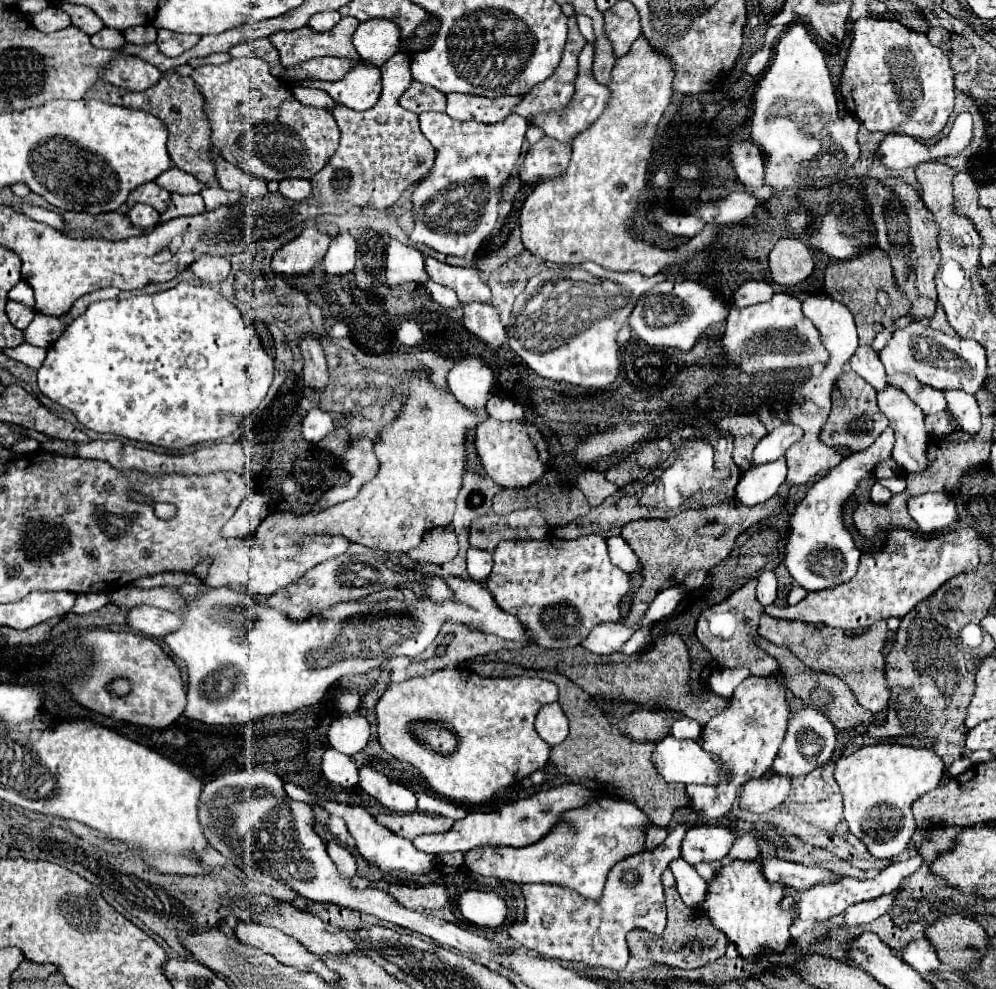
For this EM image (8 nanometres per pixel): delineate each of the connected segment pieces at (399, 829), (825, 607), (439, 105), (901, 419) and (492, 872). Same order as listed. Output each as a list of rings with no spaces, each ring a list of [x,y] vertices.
[[[380,813],[376,817],[386,829],[400,837],[418,837],[424,833],[444,833],[452,827],[452,819],[440,815],[424,815],[424,813]]]
[[[904,527],[886,529],[886,545],[880,551],[862,553],[858,573],[850,581],[830,589],[812,591],[794,607],[770,605],[764,611],[776,619],[824,623],[828,627],[838,627],[844,631],[864,629],[874,625],[876,621],[886,621],[890,617],[902,619],[922,599],[938,591],[950,577],[976,571],[978,543],[980,535],[974,527],[964,527],[942,535],[922,535]]]
[[[412,81],[410,87],[402,93],[400,105],[414,113],[424,111],[444,111],[446,109],[446,95],[430,85],[422,85],[418,81]]]
[[[888,387],[884,391],[878,393],[878,407],[880,411],[888,417],[894,433],[896,433],[896,445],[892,449],[892,459],[896,461],[896,465],[902,469],[902,471],[908,471],[908,473],[918,473],[918,471],[924,471],[930,461],[926,457],[926,449],[930,445],[930,435],[924,427],[924,413],[922,409],[918,409],[910,399],[908,395],[902,391],[902,389],[896,389],[896,387]]]
[[[603,795],[580,809],[563,813],[550,837],[528,847],[506,847],[506,845],[482,845],[470,849],[466,865],[484,877],[496,877],[500,881],[522,883],[556,883],[566,885],[582,893],[586,899],[598,901],[602,895],[606,873],[624,857],[643,852],[646,841],[646,826],[651,821],[630,801]]]

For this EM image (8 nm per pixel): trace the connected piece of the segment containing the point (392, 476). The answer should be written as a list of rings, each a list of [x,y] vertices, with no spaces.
[[[426,371],[410,373],[408,387],[410,391],[406,403],[400,407],[400,413],[394,421],[386,423],[380,429],[378,441],[374,443],[374,453],[380,461],[376,477],[364,483],[354,499],[338,503],[322,513],[297,515],[293,512],[270,512],[256,530],[255,538],[259,542],[270,540],[277,532],[286,535],[294,543],[300,543],[312,533],[334,533],[370,549],[406,553],[420,545],[426,531],[438,527],[452,527],[456,497],[462,487],[462,471],[466,465],[466,437],[476,431],[480,421],[472,409],[458,403],[458,399],[450,393],[448,385],[438,387],[432,381],[432,375]]]

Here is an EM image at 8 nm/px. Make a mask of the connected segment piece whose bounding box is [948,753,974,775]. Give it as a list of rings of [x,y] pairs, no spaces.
[[[966,753],[966,755],[962,755],[958,761],[954,761],[954,763],[948,767],[948,775],[962,775],[962,773],[966,773],[972,765],[974,765],[974,763],[972,763],[970,755]]]

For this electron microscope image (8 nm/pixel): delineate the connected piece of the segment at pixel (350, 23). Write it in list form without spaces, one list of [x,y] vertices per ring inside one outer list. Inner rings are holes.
[[[342,17],[338,21],[338,25],[332,29],[332,31],[326,31],[326,33],[314,33],[310,27],[302,27],[302,29],[296,29],[296,31],[282,31],[282,33],[274,33],[270,35],[270,41],[272,45],[280,51],[280,63],[284,67],[292,67],[292,65],[300,65],[312,57],[344,57],[344,59],[352,59],[352,61],[358,61],[360,55],[358,51],[354,49],[352,45],[352,35],[354,31],[358,29],[360,21],[354,19],[354,17]]]

